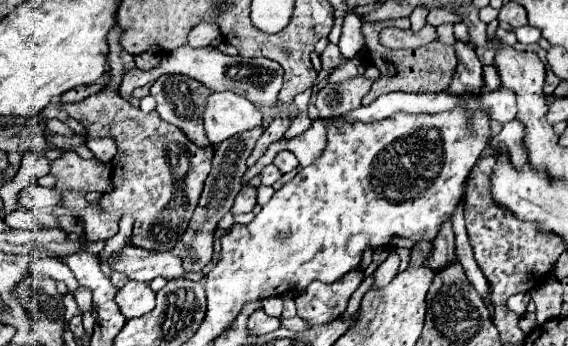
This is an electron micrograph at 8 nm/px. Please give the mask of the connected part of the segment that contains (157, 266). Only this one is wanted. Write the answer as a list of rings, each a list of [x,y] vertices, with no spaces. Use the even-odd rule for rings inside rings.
[[[124,246],[120,258],[112,256],[112,268],[126,272],[130,280],[152,282],[156,276],[164,278],[184,278],[190,272],[184,272],[180,256],[174,250],[168,252],[148,252],[146,248]]]

